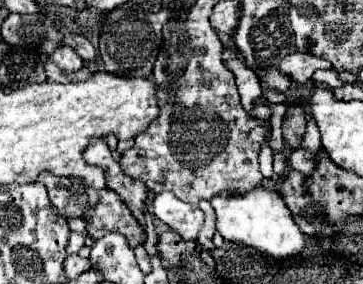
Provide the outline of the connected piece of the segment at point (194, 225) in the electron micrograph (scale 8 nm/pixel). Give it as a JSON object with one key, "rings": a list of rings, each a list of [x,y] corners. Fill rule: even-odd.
{"rings":[[[160,192],[154,198],[154,214],[184,240],[194,240],[204,222],[204,212],[198,206],[186,204],[170,192]]]}

